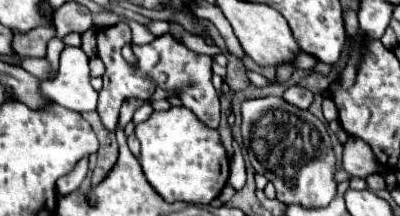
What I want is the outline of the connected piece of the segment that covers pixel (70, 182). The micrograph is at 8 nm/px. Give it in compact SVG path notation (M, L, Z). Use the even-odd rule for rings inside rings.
M88 156L82 158L82 160L76 164L76 168L74 168L68 176L62 176L62 178L58 180L56 188L58 188L60 196L66 196L66 194L78 190L78 186L80 186L82 180L86 178L86 172L88 172Z

